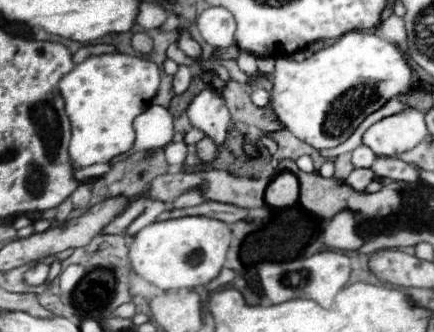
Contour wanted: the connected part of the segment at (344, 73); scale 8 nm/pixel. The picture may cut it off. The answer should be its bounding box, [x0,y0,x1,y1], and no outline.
[272,31,416,149]

